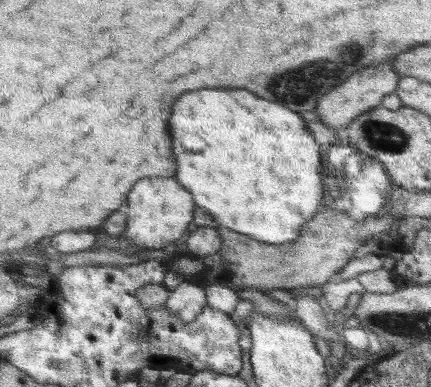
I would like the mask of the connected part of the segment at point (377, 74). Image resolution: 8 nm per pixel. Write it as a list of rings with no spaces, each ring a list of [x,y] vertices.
[[[381,62],[357,71],[347,82],[339,84],[334,91],[327,92],[314,108],[321,122],[334,130],[346,128],[357,116],[380,106],[383,98],[395,92],[400,81],[399,74],[391,68],[390,62]]]

